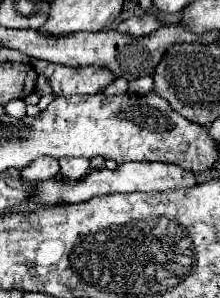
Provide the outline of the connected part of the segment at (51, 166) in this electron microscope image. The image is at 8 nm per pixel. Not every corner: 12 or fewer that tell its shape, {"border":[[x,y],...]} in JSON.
{"border":[[40,157],[22,169],[22,179],[38,183],[54,177],[60,165]]}

